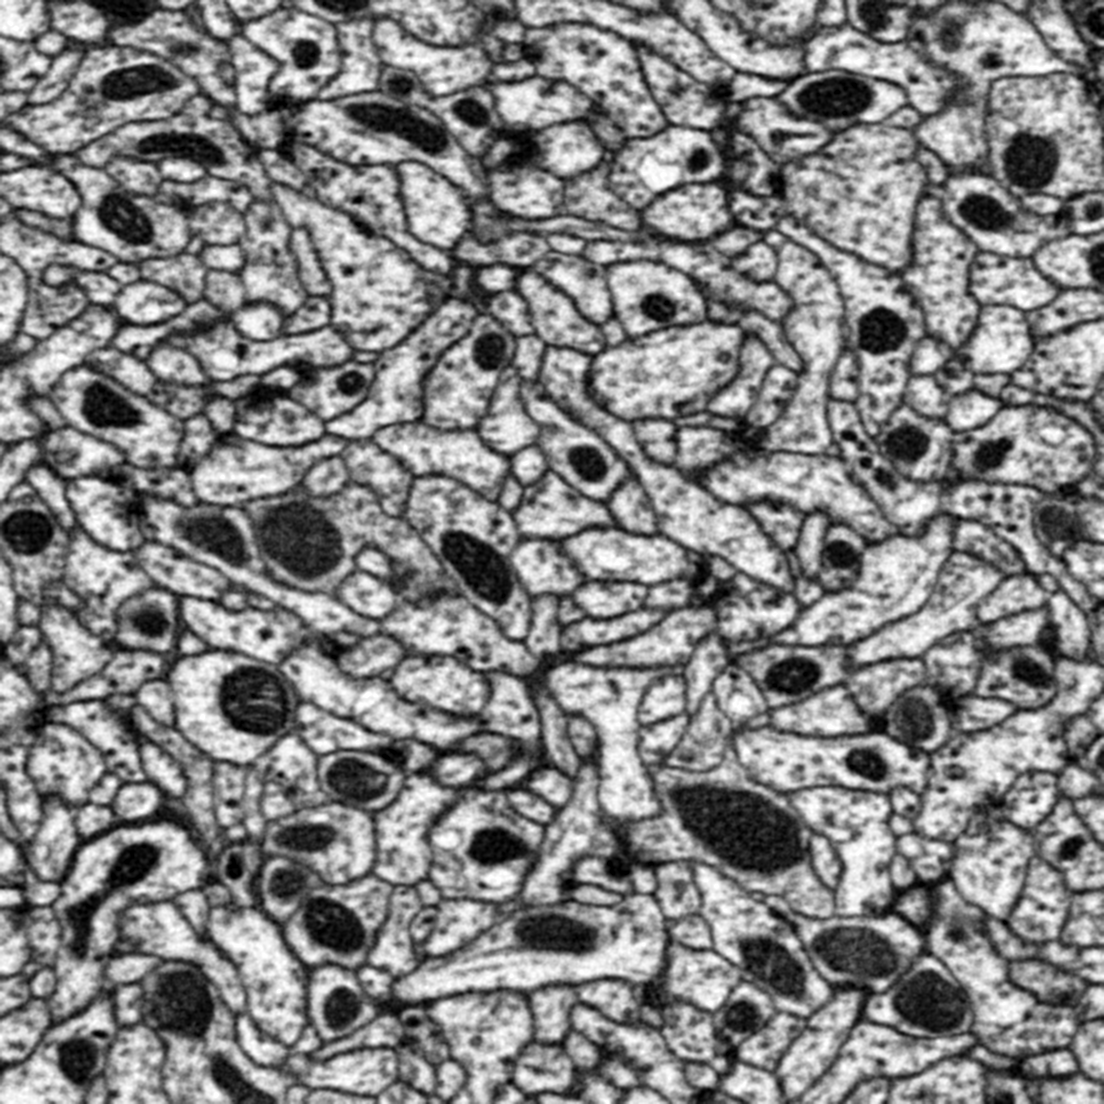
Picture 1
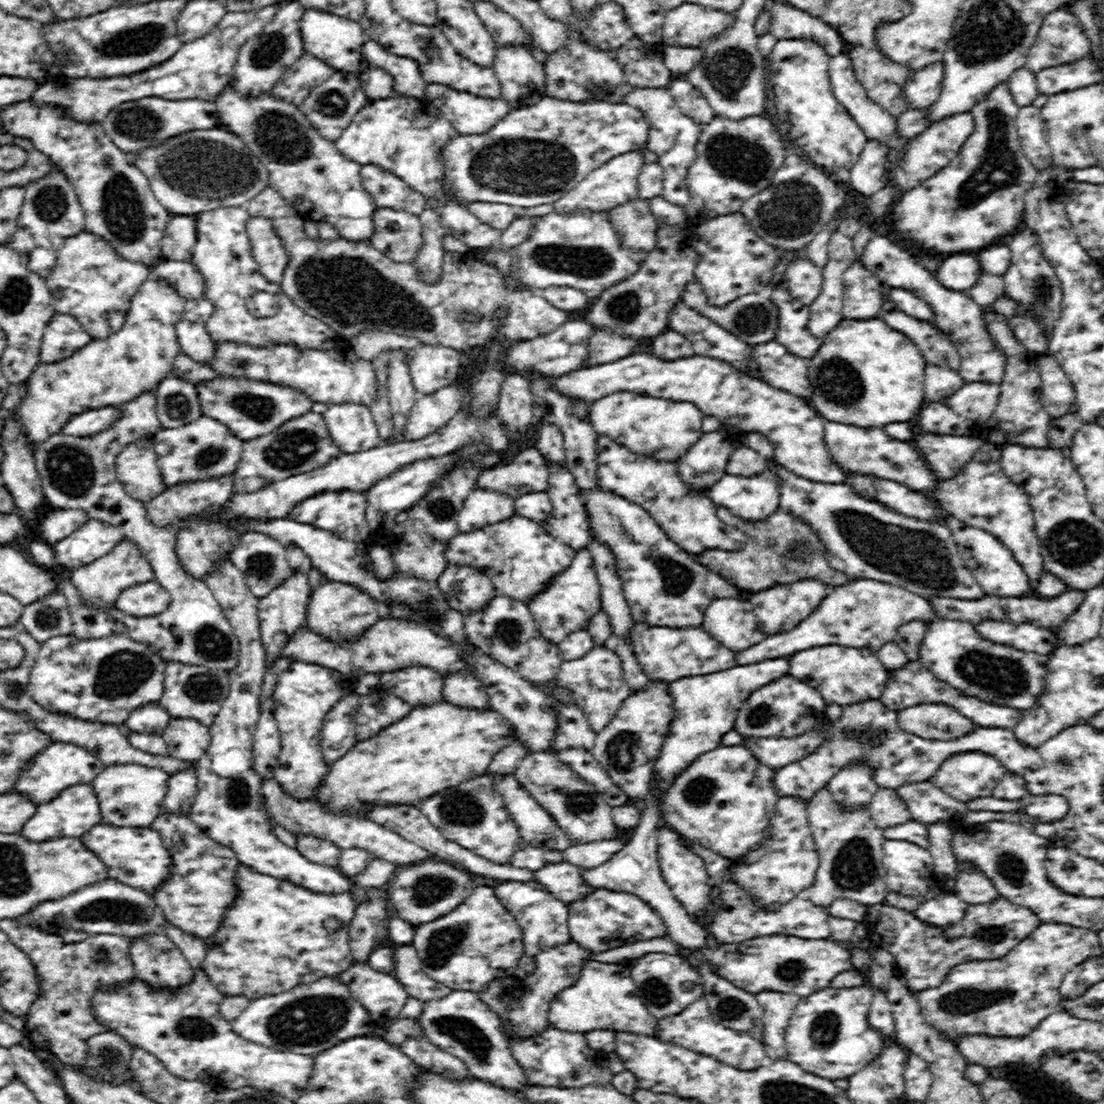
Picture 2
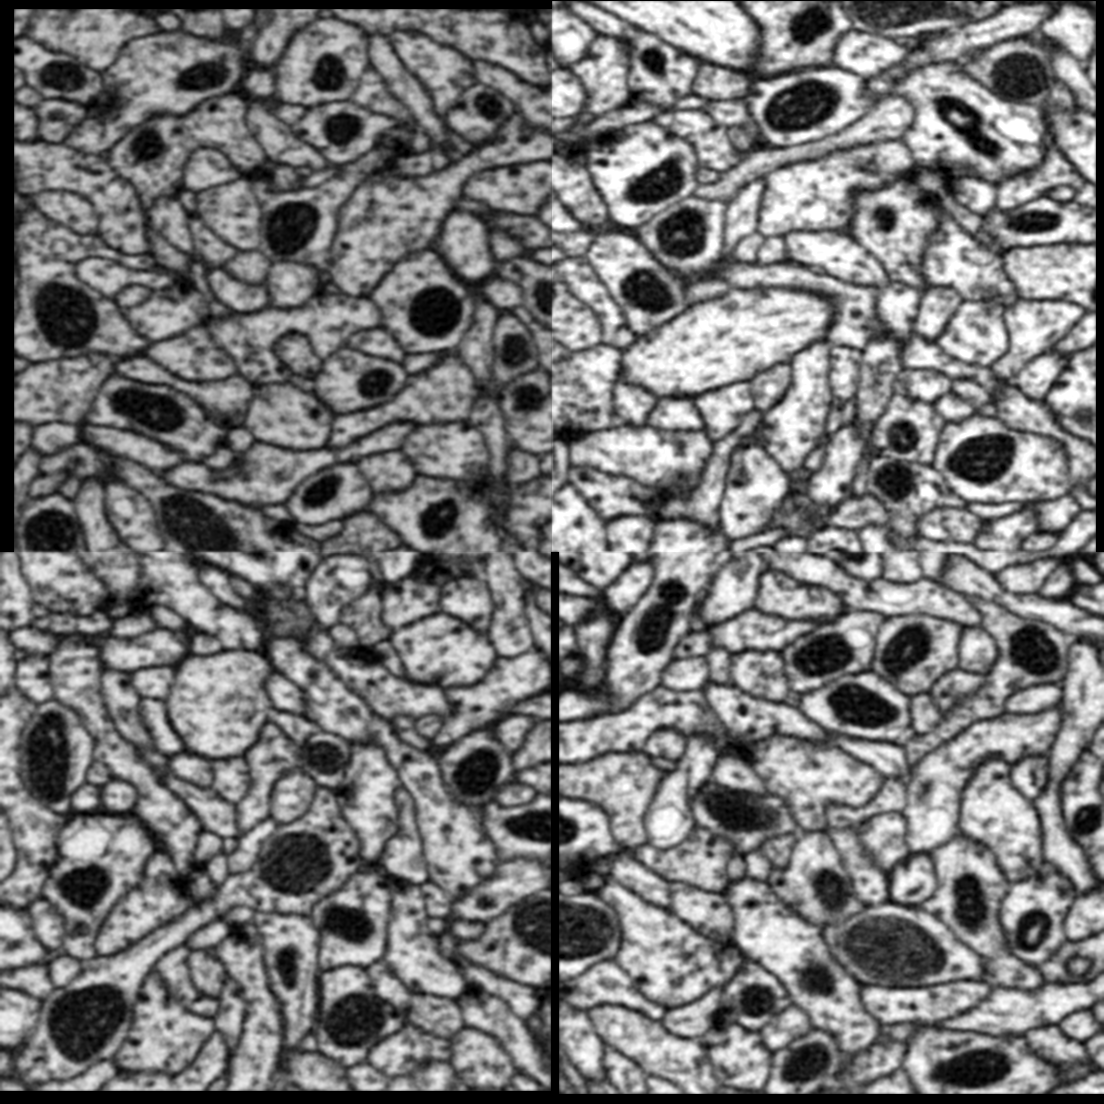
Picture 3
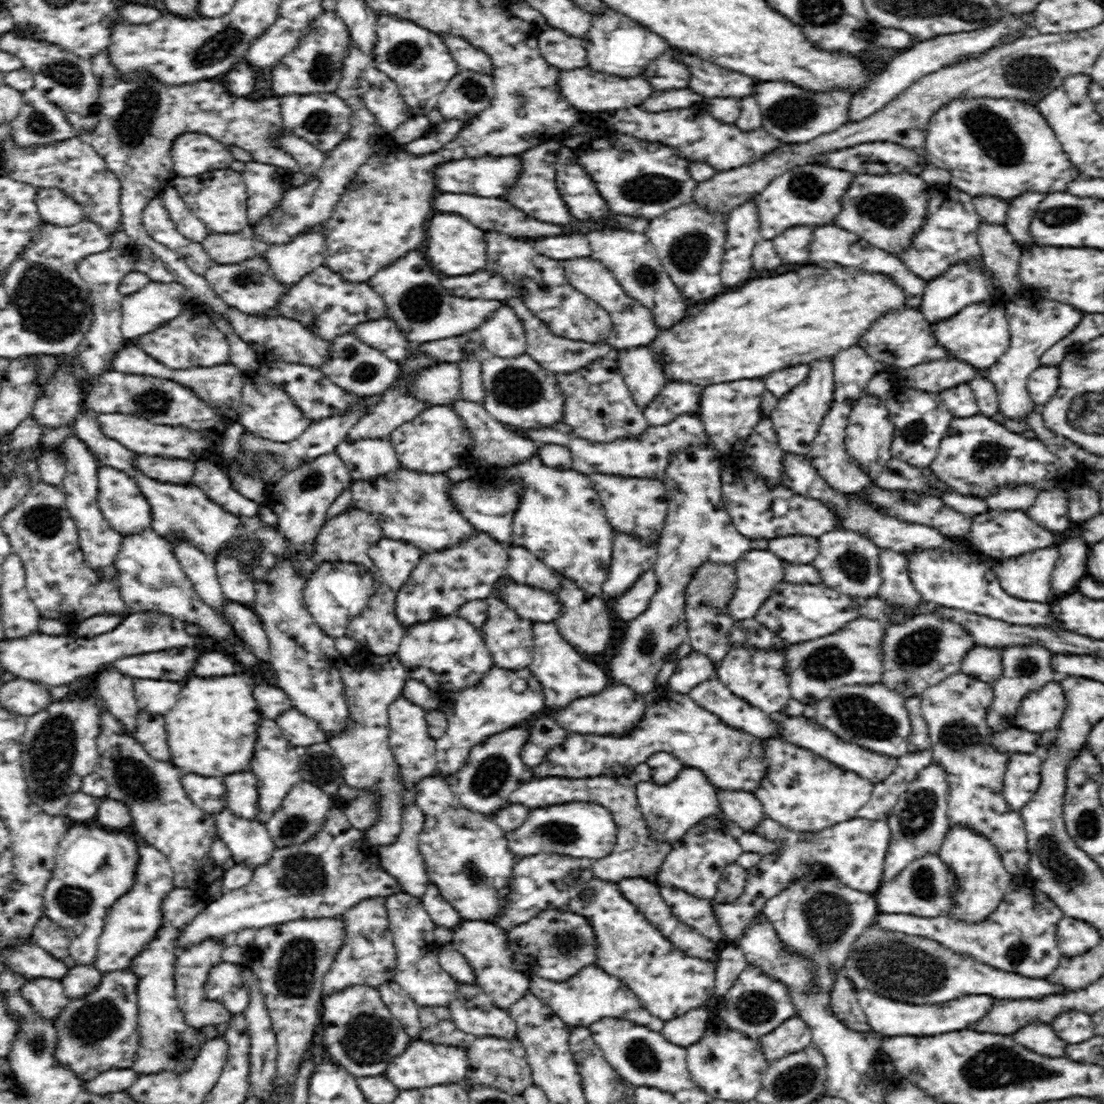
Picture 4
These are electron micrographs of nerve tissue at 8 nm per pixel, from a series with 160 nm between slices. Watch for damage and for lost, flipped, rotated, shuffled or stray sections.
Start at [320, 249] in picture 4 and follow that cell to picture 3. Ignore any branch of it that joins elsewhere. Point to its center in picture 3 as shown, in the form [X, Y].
[290, 285]

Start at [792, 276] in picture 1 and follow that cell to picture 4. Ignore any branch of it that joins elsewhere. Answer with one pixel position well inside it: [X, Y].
[800, 415]

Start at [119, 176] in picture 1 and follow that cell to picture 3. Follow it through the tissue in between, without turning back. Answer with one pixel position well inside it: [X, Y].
[168, 215]

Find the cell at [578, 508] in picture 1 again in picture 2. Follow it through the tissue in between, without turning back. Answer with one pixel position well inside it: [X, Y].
[574, 595]

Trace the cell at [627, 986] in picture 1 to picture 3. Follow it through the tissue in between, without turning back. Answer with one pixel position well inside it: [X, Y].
[605, 984]

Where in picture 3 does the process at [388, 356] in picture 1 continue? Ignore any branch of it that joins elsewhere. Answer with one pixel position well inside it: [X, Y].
[445, 393]

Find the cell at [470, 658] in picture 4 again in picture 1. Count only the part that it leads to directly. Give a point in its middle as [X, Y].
[448, 685]

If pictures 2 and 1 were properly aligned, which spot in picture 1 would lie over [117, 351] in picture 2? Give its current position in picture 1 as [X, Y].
[973, 780]

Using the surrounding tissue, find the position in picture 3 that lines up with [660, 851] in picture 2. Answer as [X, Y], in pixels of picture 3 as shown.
[477, 255]

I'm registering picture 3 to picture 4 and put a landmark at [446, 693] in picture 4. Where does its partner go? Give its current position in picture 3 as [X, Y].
[445, 680]

